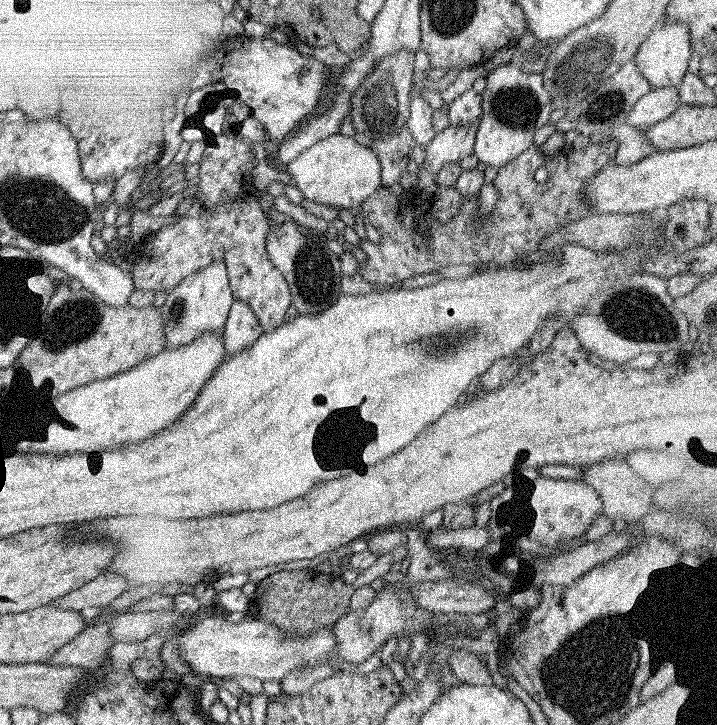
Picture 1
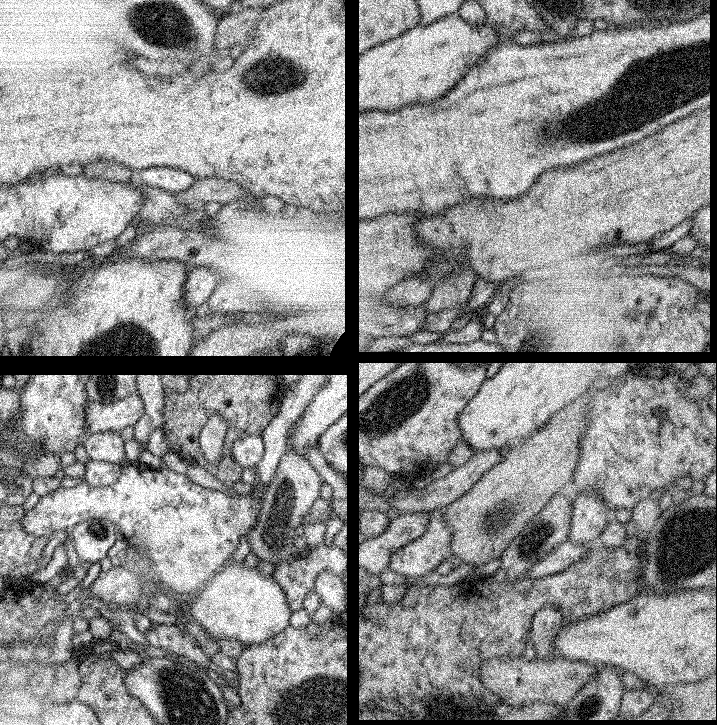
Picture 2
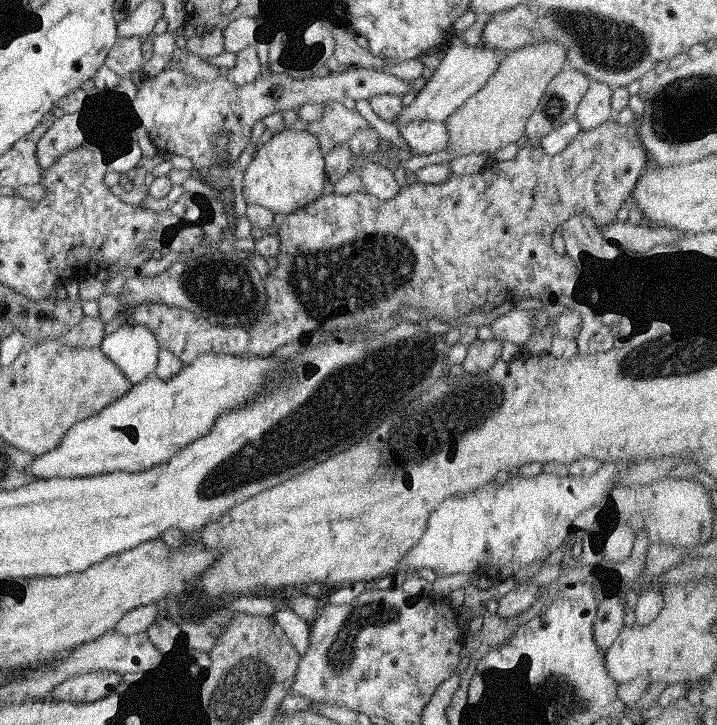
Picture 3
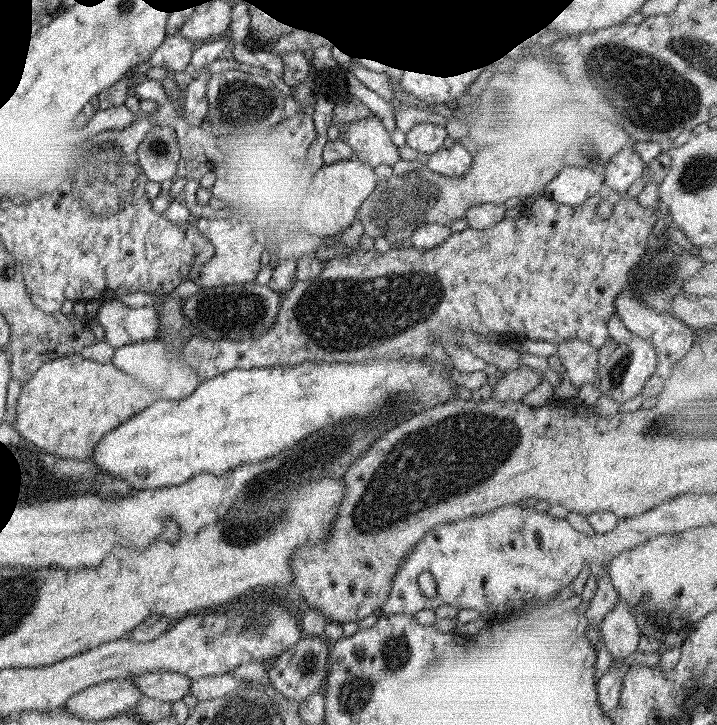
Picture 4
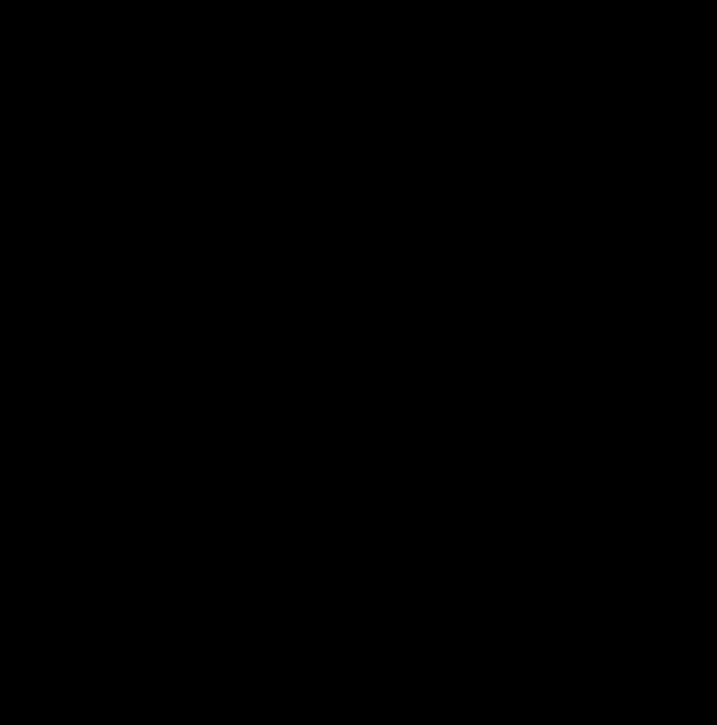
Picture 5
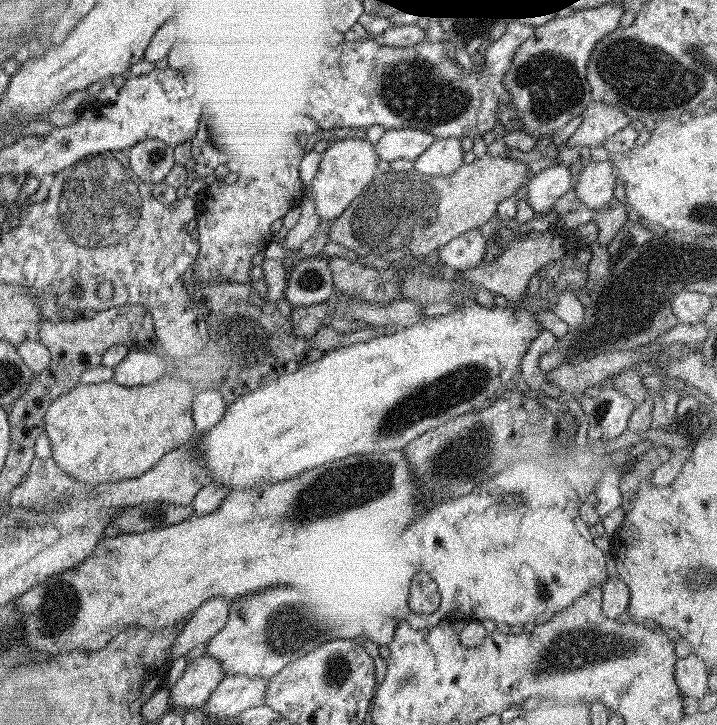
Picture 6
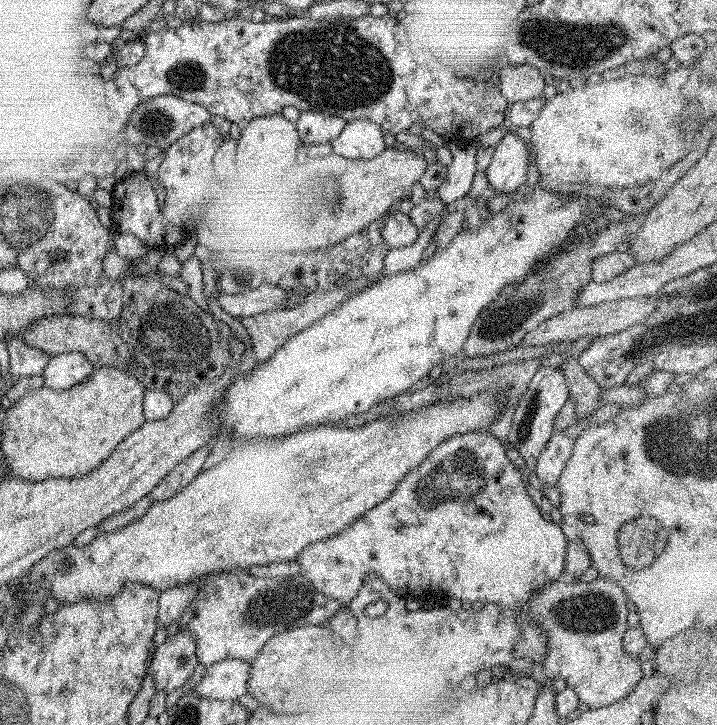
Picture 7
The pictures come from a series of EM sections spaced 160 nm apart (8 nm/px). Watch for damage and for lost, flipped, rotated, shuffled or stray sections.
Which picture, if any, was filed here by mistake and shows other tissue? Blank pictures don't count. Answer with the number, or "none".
none

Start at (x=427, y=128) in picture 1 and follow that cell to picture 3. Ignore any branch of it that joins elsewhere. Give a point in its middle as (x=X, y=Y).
(x=380, y=182)

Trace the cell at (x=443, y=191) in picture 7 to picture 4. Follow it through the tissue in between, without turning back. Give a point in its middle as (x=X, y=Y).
(x=572, y=187)

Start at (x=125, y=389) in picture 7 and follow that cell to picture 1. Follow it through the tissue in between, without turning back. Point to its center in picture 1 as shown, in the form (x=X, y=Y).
(x=80, y=340)

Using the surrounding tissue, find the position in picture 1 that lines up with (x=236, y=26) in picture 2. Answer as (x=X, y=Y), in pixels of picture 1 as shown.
(x=690, y=301)

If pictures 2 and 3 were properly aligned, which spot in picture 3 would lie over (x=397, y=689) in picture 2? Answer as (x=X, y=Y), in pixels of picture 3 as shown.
(x=440, y=272)

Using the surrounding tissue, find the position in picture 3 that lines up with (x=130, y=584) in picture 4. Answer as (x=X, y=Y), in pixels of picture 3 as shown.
(x=129, y=565)

